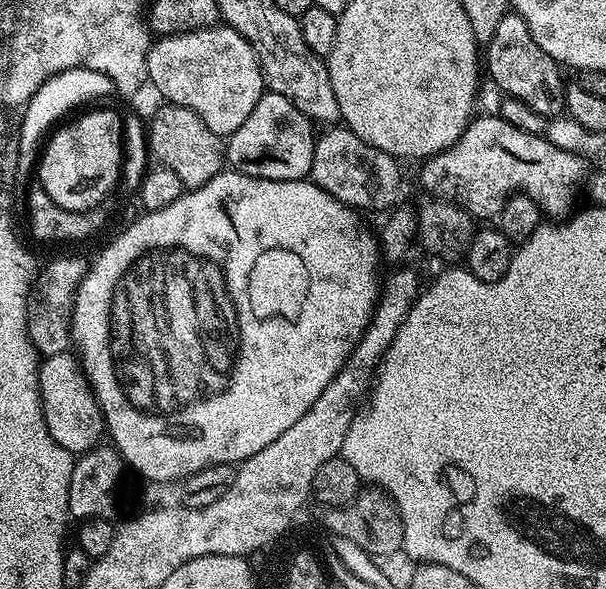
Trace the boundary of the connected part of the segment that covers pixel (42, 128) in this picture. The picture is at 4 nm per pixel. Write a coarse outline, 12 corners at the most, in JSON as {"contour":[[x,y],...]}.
{"contour":[[67,70],[24,105],[16,182],[38,163],[42,140],[67,112],[113,91],[107,75]]}

